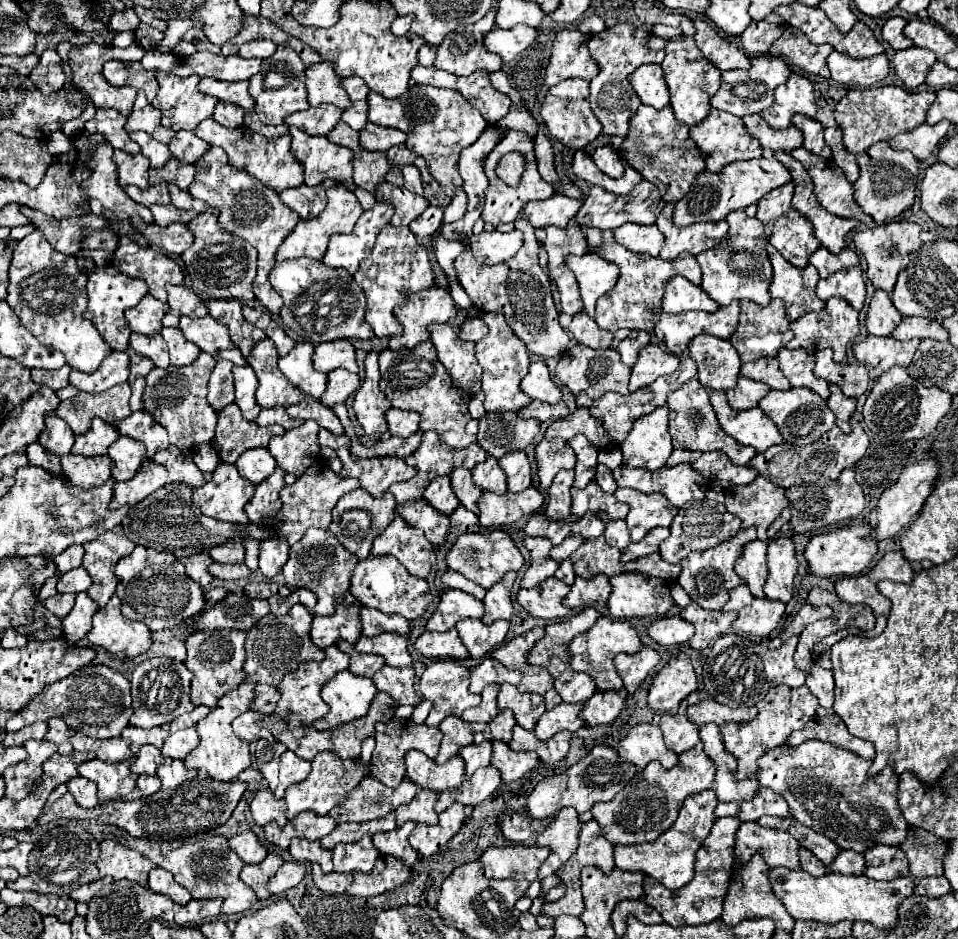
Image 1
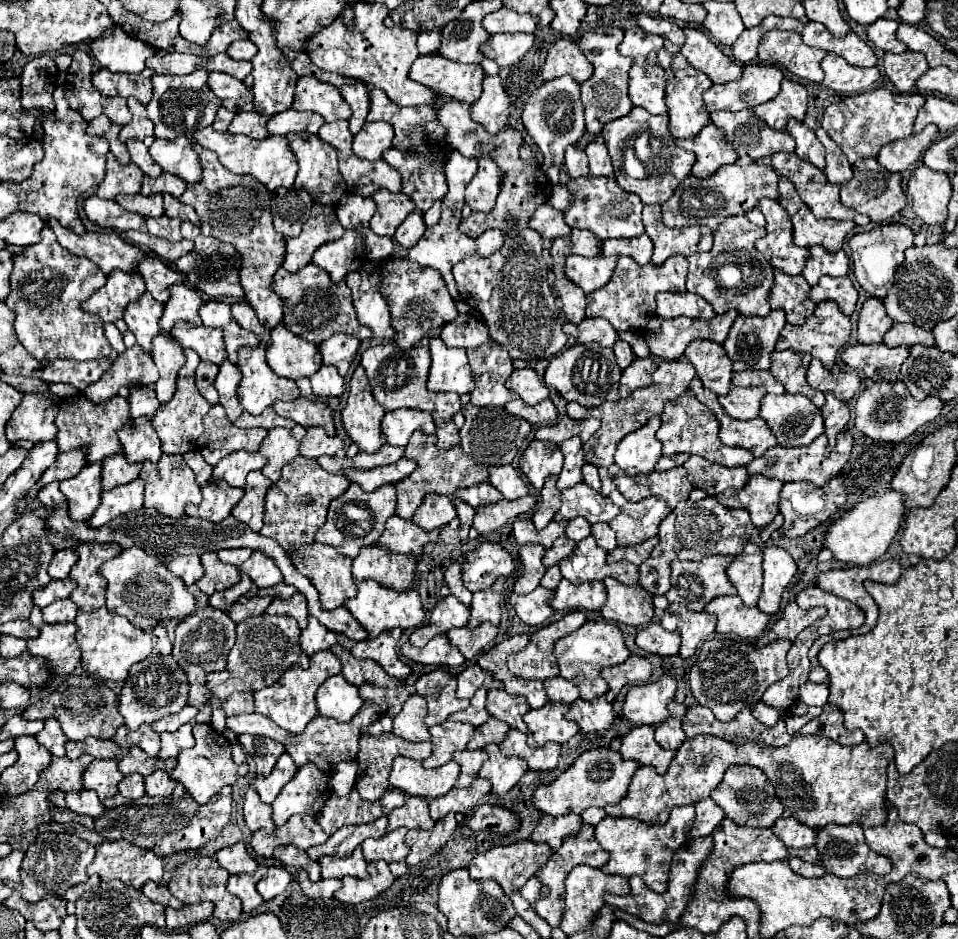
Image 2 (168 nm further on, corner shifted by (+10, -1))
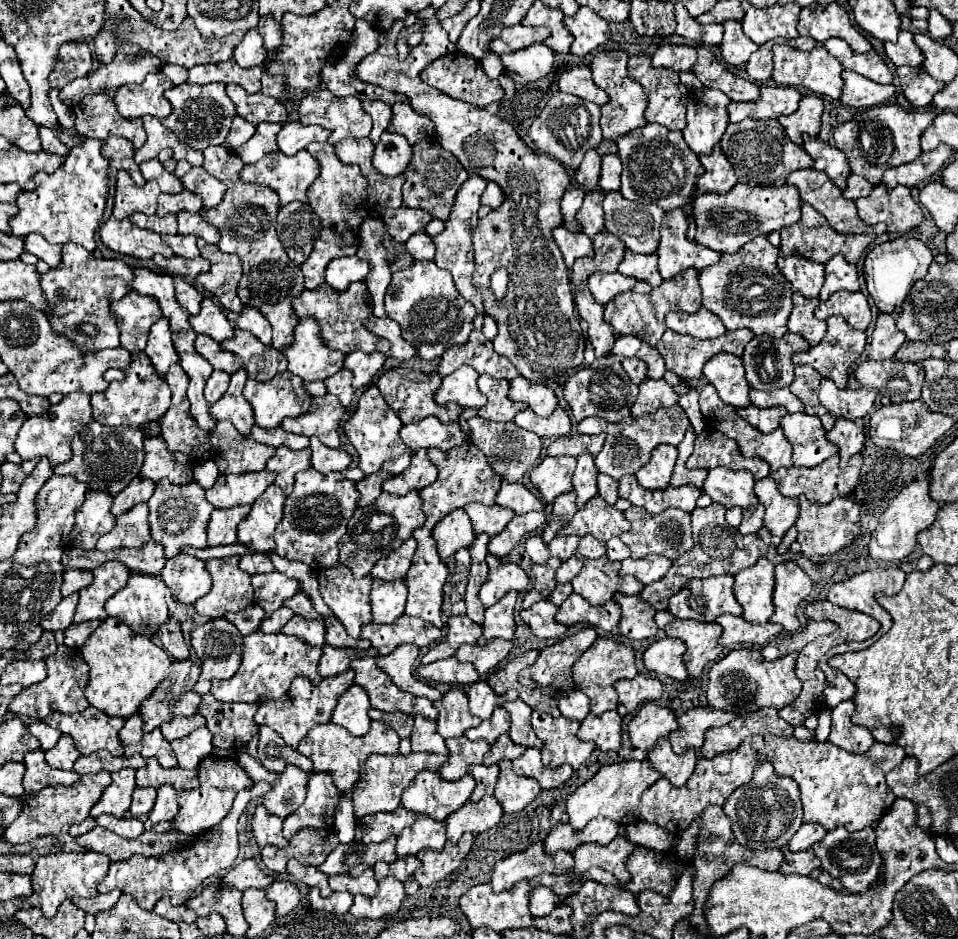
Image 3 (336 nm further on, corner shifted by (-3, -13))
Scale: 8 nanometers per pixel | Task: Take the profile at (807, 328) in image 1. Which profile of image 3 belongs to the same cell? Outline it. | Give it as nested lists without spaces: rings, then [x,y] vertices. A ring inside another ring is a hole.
[[[831,316],[827,318],[827,334],[825,338],[811,346],[805,352],[797,352],[793,356],[793,364],[807,364],[813,366],[815,370],[821,372],[823,378],[831,378],[839,388],[847,386],[847,376],[849,376],[849,368],[855,364],[855,360],[859,360],[859,356],[863,354],[865,348],[865,332],[859,332],[855,328],[851,328],[847,324],[847,320],[843,320],[841,316]]]

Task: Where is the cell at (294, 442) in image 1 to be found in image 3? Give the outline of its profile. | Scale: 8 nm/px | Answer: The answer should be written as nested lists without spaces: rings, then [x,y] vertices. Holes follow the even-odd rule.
[[[279,446],[277,454],[267,462],[267,470],[275,472],[275,484],[285,492],[291,494],[293,478],[297,472],[311,468],[311,448],[305,450],[291,450],[287,446]]]

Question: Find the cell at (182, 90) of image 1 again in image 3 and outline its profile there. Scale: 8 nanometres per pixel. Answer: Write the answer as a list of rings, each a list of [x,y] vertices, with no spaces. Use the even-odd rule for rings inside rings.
[[[223,82],[205,84],[205,86],[199,86],[199,84],[173,86],[165,92],[165,98],[171,102],[173,112],[167,118],[163,118],[161,124],[167,126],[171,132],[175,132],[179,142],[195,150],[205,150],[207,146],[219,146],[225,142],[227,134],[231,132],[233,116],[237,112],[235,112],[235,104],[225,94]]]

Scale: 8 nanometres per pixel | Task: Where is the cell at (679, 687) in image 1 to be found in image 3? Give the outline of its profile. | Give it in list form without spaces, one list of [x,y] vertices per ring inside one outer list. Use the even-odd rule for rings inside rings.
[[[647,702],[629,722],[629,736],[635,748],[641,748],[647,752],[657,744],[659,738],[669,736],[677,728],[679,728],[677,716],[671,708]]]

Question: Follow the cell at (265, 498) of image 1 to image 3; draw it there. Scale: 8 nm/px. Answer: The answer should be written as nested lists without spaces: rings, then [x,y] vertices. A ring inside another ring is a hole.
[[[269,486],[253,502],[247,520],[239,524],[239,540],[245,546],[251,546],[253,550],[273,552],[275,550],[273,530],[281,522],[283,504],[285,504],[285,494],[277,486]]]

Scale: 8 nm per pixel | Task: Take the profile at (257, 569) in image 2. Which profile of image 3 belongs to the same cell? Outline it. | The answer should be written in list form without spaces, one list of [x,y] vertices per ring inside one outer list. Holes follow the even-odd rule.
[[[279,572],[255,574],[251,580],[253,580],[253,588],[255,588],[255,604],[261,606],[267,614],[281,608],[283,600],[287,600],[287,598],[295,596],[295,592],[299,592],[299,584],[295,584],[295,580],[291,580]]]

